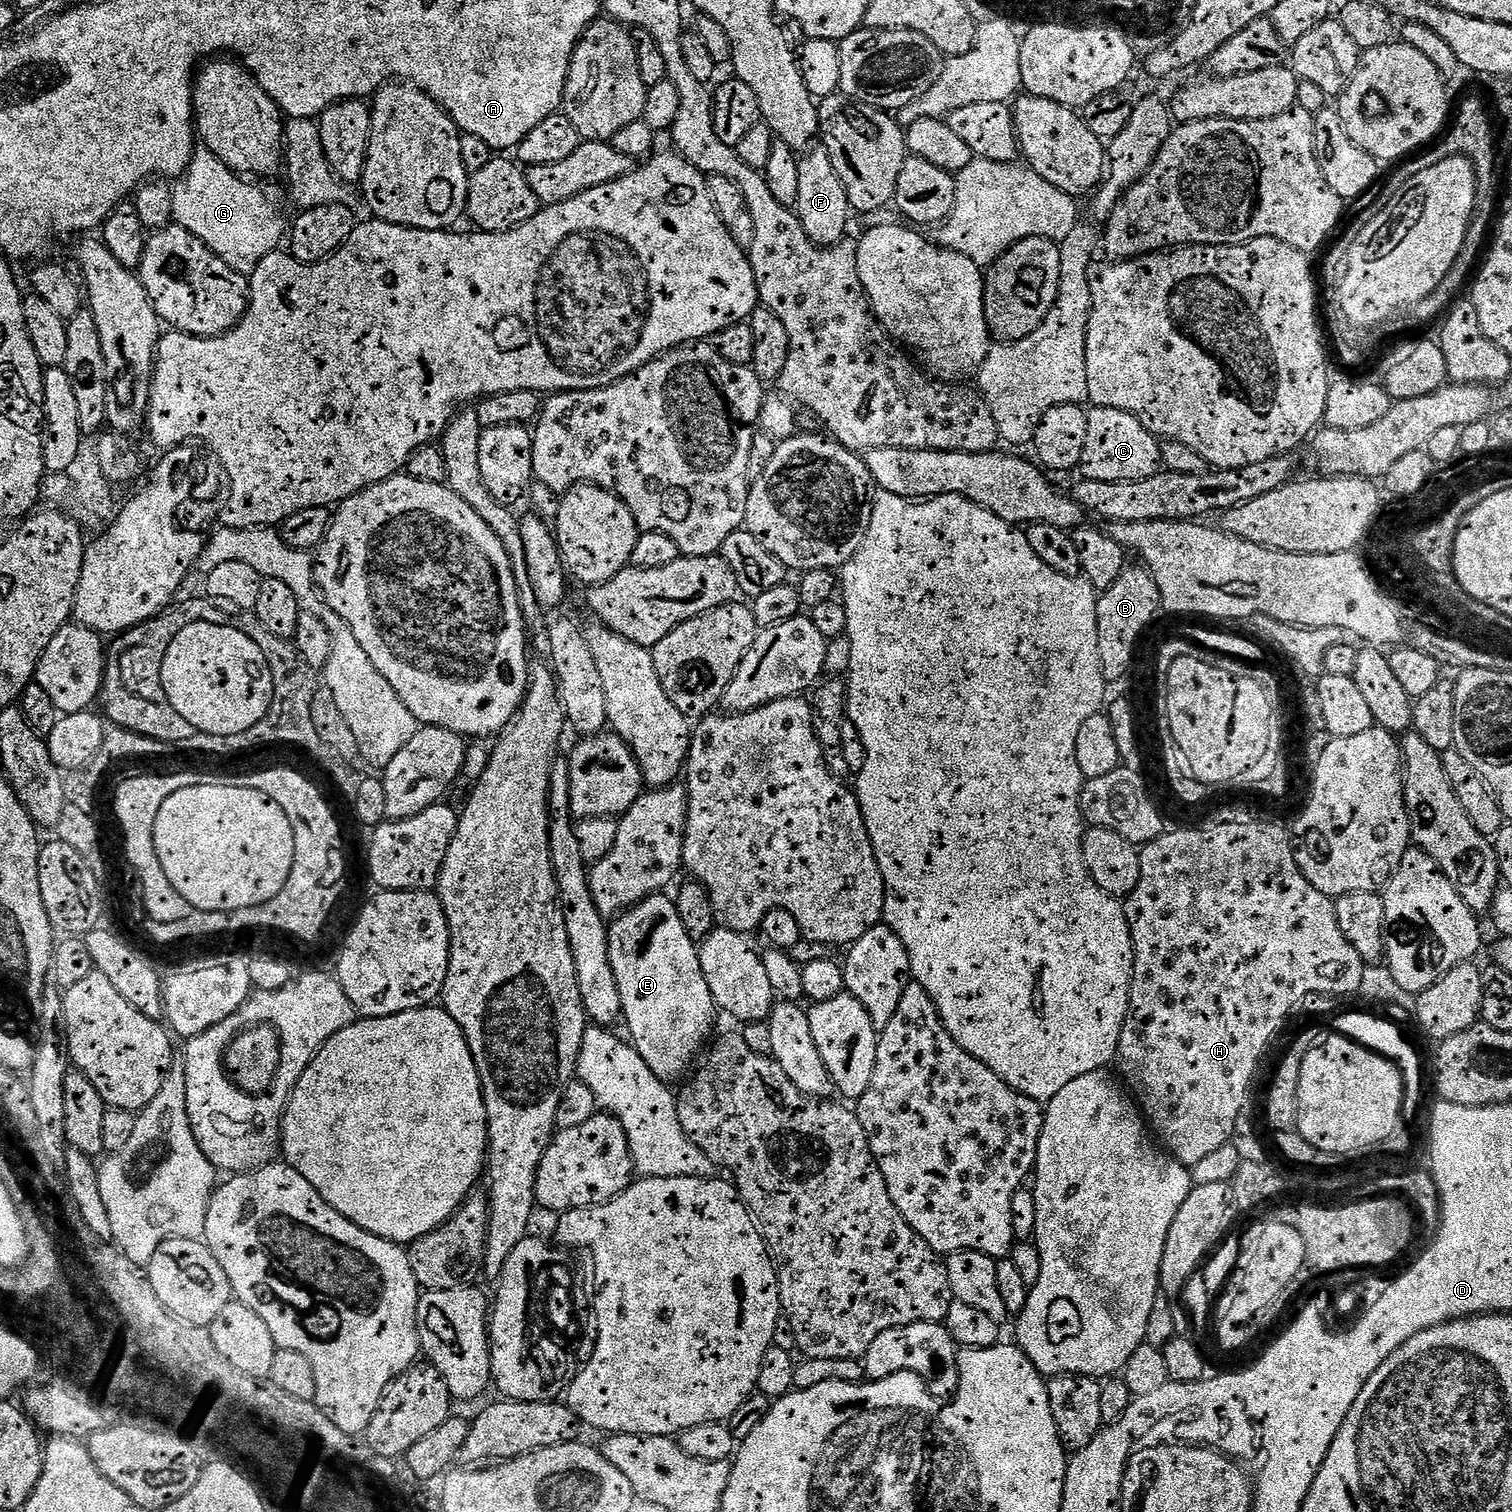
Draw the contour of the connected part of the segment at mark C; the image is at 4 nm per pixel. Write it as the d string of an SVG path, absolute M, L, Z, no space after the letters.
M1092 406L1087 409L1088 417L1086 418L1086 440L1084 449L1082 450L1082 458L1080 459L1079 471L1085 480L1137 480L1142 476L1152 476L1160 467L1160 446L1161 441L1152 435L1150 430L1146 430L1146 426L1142 426L1142 422L1138 422L1138 418L1134 414L1130 414L1126 410L1118 410L1111 406Z

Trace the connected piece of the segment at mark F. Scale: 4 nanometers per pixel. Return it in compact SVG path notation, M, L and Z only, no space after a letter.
M812 146L799 157L798 163L798 194L794 211L800 219L802 230L815 244L831 246L843 241L844 227L848 224L850 207L847 191L843 189L834 166L831 165L830 154L823 146Z

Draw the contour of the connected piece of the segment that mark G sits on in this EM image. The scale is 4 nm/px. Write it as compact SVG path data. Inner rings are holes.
M203 146L197 147L192 153L192 161L188 163L188 168L185 169L180 176L175 177L174 183L172 184L172 218L175 223L179 224L180 227L185 228L190 234L194 234L194 238L201 240L208 249L210 249L215 256L222 258L227 262L230 267L235 268L236 271L245 274L251 273L253 268L258 266L258 262L262 262L262 258L266 258L266 254L277 251L281 247L280 239L285 239L286 236L286 220L280 217L280 212L276 209L276 204L259 188L256 184L251 184L251 179L245 178L243 175L237 174L232 169L227 168L219 158L215 156L208 148Z

